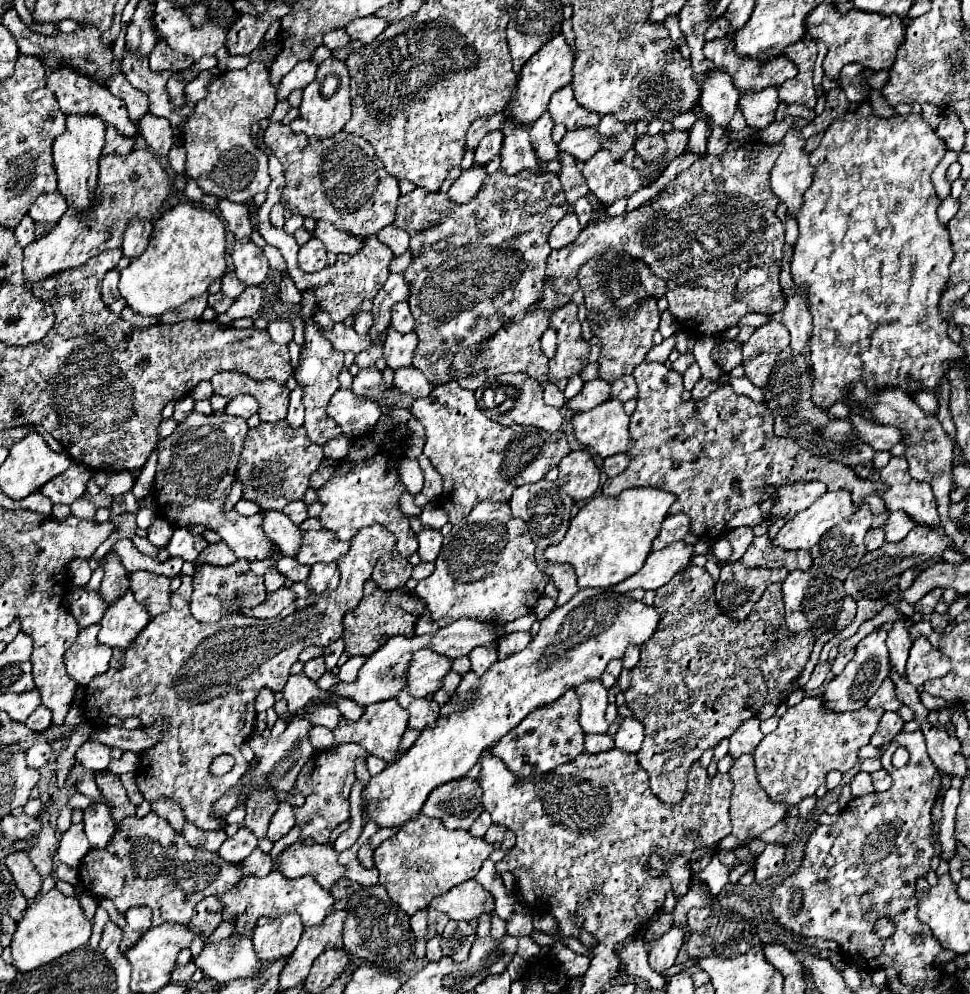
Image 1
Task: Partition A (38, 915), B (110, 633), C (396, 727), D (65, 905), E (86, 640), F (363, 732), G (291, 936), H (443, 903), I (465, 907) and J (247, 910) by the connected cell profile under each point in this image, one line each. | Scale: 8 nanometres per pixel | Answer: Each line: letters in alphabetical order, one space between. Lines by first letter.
A D
B
C F
E
G
H I
J

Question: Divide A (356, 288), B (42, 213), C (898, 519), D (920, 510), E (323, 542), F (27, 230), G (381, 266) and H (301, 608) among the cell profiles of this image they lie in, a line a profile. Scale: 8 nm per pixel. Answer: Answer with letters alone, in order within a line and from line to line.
A G
B
C
D
E
F
H

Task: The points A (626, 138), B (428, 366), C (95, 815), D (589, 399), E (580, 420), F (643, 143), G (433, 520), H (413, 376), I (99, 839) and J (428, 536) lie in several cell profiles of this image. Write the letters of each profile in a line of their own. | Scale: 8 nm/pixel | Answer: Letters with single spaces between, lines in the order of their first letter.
A
B
C I
D
E
F
G
H
J

